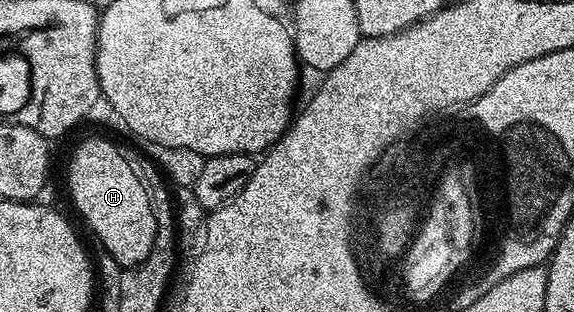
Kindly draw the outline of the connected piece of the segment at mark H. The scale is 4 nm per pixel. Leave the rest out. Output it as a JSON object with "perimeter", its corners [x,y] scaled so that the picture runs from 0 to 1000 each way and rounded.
{"perimeter":[[[159,436],[131,474],[117,526],[117,603],[134,676],[174,769],[178,804],[193,817],[214,865],[240,859],[270,772],[270,676],[253,596],[232,558],[226,510],[193,449]]]}

